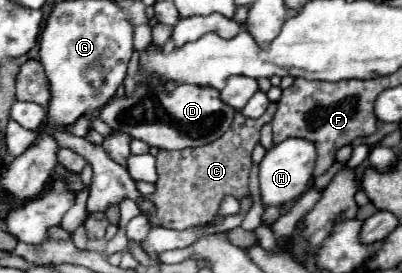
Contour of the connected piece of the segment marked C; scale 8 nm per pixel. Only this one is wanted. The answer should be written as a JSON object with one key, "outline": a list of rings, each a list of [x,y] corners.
{"outline":[[[270,103],[266,113],[258,119],[248,119],[242,113],[236,113],[232,127],[216,141],[202,147],[180,149],[158,153],[158,183],[152,195],[144,199],[154,203],[156,213],[148,213],[150,223],[166,229],[190,229],[202,223],[208,223],[216,213],[224,195],[234,195],[242,199],[248,195],[248,175],[252,167],[252,151],[260,141],[260,129],[264,123],[270,123],[276,113],[276,103]]]}

